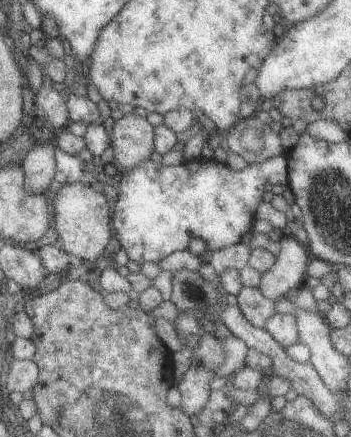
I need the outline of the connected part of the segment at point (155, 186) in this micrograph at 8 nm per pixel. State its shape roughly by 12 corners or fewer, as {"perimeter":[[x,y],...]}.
{"perimeter":[[283,155],[233,171],[144,160],[116,185],[111,229],[158,263],[198,237],[211,254],[251,229]]}

